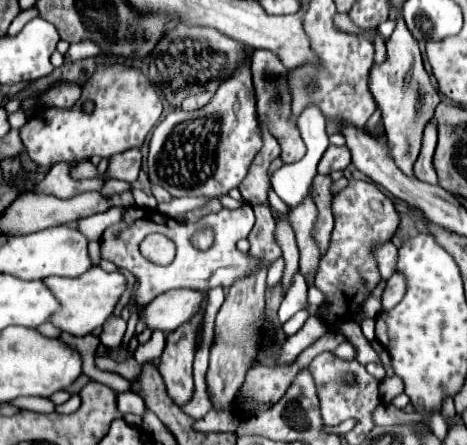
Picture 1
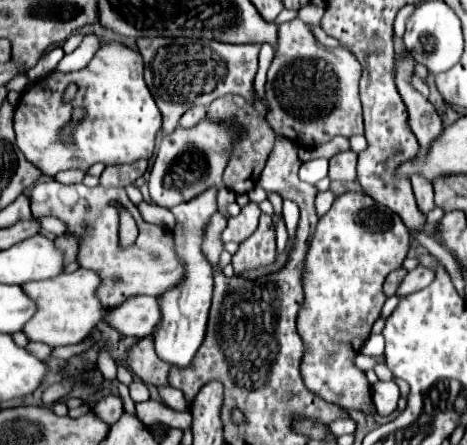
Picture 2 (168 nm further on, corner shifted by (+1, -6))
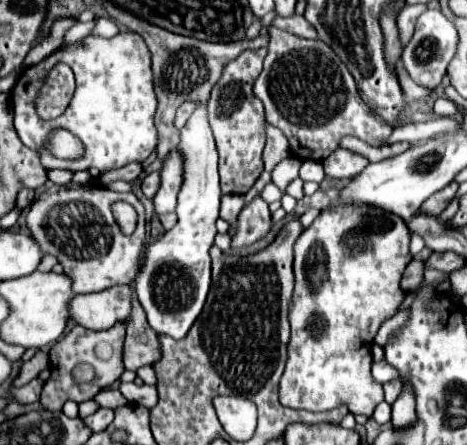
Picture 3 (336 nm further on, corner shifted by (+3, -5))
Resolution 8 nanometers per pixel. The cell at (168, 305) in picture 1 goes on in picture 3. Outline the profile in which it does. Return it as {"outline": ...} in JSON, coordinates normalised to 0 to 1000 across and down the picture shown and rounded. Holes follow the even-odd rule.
{"outline":[[[272,638],[238,643],[203,661],[165,661],[148,674],[148,710],[191,742],[229,742],[246,724],[268,724],[281,697],[281,652]]]}

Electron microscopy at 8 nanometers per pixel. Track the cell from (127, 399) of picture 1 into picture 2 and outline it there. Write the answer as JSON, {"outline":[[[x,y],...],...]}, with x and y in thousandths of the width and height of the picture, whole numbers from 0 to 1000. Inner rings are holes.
{"outline":[[[246,888],[221,892],[208,910],[203,910],[203,928],[229,946],[229,955],[242,955],[259,933],[263,933],[263,901]]]}

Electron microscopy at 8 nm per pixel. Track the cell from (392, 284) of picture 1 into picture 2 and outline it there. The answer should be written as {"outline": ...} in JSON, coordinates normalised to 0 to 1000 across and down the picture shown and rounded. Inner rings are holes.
{"outline":[[[889,600],[884,609],[876,609],[867,618],[867,627],[859,631],[854,649],[850,649],[850,667],[872,667],[889,654],[901,654],[906,645],[914,645],[923,636],[923,609],[901,609],[901,600]]]}

